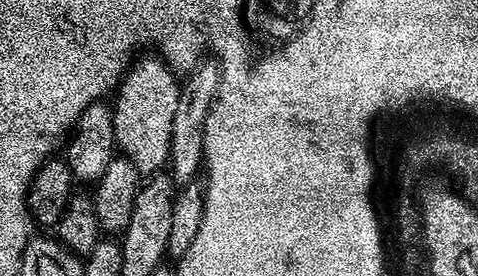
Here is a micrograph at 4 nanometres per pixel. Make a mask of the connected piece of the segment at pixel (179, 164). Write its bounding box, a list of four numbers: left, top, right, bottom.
[168,59,221,187]

